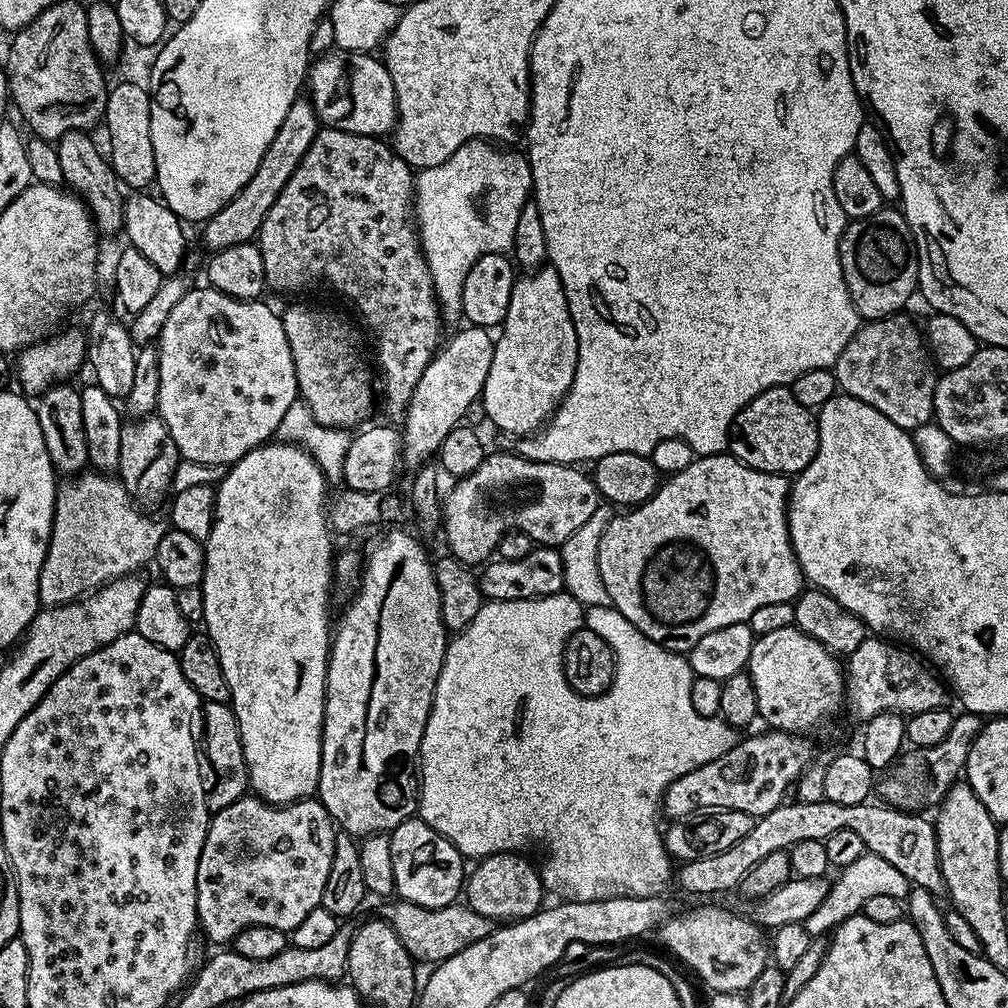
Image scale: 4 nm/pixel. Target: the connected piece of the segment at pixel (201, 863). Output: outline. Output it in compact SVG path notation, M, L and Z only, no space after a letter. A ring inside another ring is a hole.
M245 794L238 802L230 802L209 819L206 842L198 858L196 919L202 932L216 946L231 945L243 928L277 928L291 933L310 910L320 907L337 835L332 815L316 798L281 806L267 804L255 794Z

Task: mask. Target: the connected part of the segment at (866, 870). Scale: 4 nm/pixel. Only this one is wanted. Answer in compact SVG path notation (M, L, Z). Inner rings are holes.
M865 851L864 856L858 858L858 862L850 862L850 866L839 869L837 876L840 877L836 881L834 879L831 881L826 898L822 898L818 910L814 910L814 914L810 914L810 918L804 920L805 930L814 938L820 938L831 933L842 921L857 915L869 898L887 894L889 898L904 900L910 891L906 874L902 874L897 867L886 862L886 858L875 856L869 851Z

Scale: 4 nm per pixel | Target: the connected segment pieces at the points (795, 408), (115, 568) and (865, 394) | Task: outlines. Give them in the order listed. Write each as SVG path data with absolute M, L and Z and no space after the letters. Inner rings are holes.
M791 387L771 388L758 398L754 398L739 414L730 429L727 451L736 459L754 470L763 472L779 472L781 474L799 474L814 458L820 445L820 425L813 409L802 406L798 398L794 398Z
M85 470L65 480L56 490L52 537L38 582L40 603L50 608L69 604L114 578L140 570L155 557L161 538L155 522L138 507L119 479Z
M904 315L861 323L846 350L836 359L834 371L843 395L858 398L866 406L874 406L878 414L886 414L890 422L915 430L933 419L938 368L928 351L921 325L919 328Z

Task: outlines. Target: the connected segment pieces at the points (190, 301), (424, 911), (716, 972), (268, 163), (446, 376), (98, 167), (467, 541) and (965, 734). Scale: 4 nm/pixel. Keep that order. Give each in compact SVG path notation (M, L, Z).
M203 286L204 288L189 287L188 293L182 298L182 302L178 302L178 306L174 306L174 310L170 310L170 318L166 318L166 326L162 326L160 338L158 341L158 402L156 403L156 412L159 415L160 421L166 426L166 430L170 430L170 438L174 438L174 446L178 446L181 457L190 462L202 462L203 464L227 464L229 466L236 464L246 454L250 454L261 446L267 445L267 440L270 441L275 437L278 430L278 422L282 422L282 417L285 416L286 410L290 410L290 406L298 398L298 389L296 386L296 371L294 370L294 358L290 354L290 342L286 342L286 330L284 329L284 321L275 312L270 305L264 304L260 300L235 300L226 294L222 294L217 288L211 286Z
M397 899L396 904L389 906L382 912L391 928L396 931L402 946L412 955L413 961L425 960L428 966L435 965L441 960L450 958L466 946L474 946L478 938L486 938L494 927L494 921L478 914L478 910L469 908L467 903L457 902L441 908L427 908L418 906L414 902Z
M692 908L681 916L673 914L660 925L658 935L677 956L675 959L681 965L689 964L712 987L713 993L747 993L754 978L770 964L770 944L765 929L752 923L747 915L735 916L724 908Z
M297 98L290 106L286 118L282 118L282 126L278 126L274 142L266 146L266 154L262 154L258 170L250 174L250 182L246 182L246 186L242 186L242 190L238 190L238 194L234 194L234 198L230 198L230 202L226 202L222 210L218 210L218 214L203 221L204 244L208 247L209 253L221 252L239 244L251 244L259 237L262 222L266 214L270 214L270 206L274 206L278 194L282 194L282 186L286 186L290 174L298 170L298 162L302 162L306 150L310 150L310 142L314 142L321 127L312 108L311 99Z
M464 326L437 351L432 360L422 370L418 386L402 417L402 460L412 470L431 461L439 453L442 442L450 430L461 427L464 415L472 408L472 403L481 399L486 374L490 374L490 358L494 358L496 345L493 333L487 328Z
M84 130L68 132L55 141L58 163L62 166L64 184L84 201L92 214L92 223L95 224L97 233L104 235L105 232L106 235L112 236L116 231L119 233L123 229L126 196L105 153L96 149L95 142L88 135Z
M512 452L485 455L478 470L459 477L443 497L442 536L448 539L447 551L463 564L483 565L510 532L528 535L536 546L561 546L602 503L595 479L583 476L579 467L527 460Z
M961 711L959 715L953 719L950 734L942 742L938 742L938 746L912 748L905 751L887 769L888 777L884 780L883 803L899 808L901 812L920 814L925 811L924 807L927 804L936 806L943 801L952 785L965 775L970 750L982 727L981 717L974 715L973 712Z

